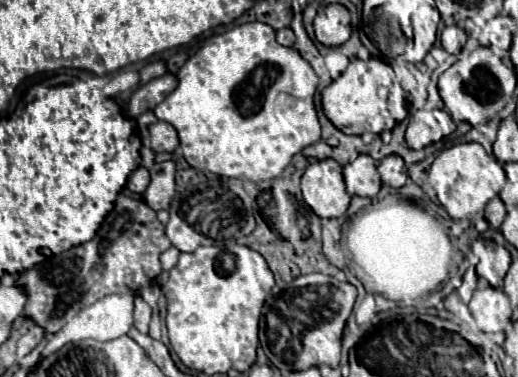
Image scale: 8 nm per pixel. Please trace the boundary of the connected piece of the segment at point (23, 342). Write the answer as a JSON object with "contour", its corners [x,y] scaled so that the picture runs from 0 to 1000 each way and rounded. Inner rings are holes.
{"contour":[[[60,857],[60,862],[56,862],[56,878],[33,905],[33,947],[41,952],[41,947],[56,942],[56,936],[79,910],[83,894],[87,894],[87,889],[83,889],[83,873]]]}

